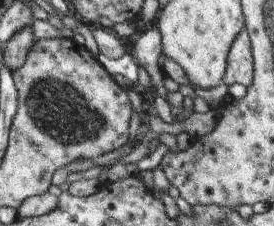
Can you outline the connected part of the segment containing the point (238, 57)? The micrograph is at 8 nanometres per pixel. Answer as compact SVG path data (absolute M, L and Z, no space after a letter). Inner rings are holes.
M244 26L229 50L227 68L222 82L228 86L238 82L248 87L253 82L254 74L252 46L249 34Z

